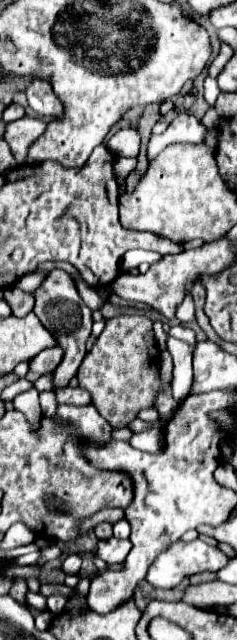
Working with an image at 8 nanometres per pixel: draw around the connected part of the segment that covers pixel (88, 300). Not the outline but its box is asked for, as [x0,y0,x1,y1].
[72,277,106,311]

